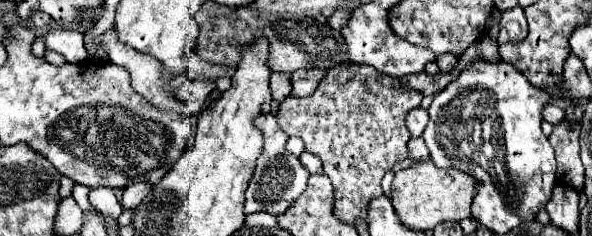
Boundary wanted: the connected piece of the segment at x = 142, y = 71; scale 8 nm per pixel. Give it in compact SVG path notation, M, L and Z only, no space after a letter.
M114 29L106 31L98 41L106 45L106 49L110 53L110 63L122 65L122 67L126 67L130 71L130 75L132 75L130 83L132 83L134 91L144 95L160 111L186 113L184 103L180 103L180 99L176 99L176 95L172 95L174 87L178 87L186 79L176 77L166 85L162 81L162 77L160 77L160 73L162 73L160 61L156 61L156 59L152 59L152 57L148 57L144 53L138 53L138 51L126 47L124 43L120 43L116 39Z

